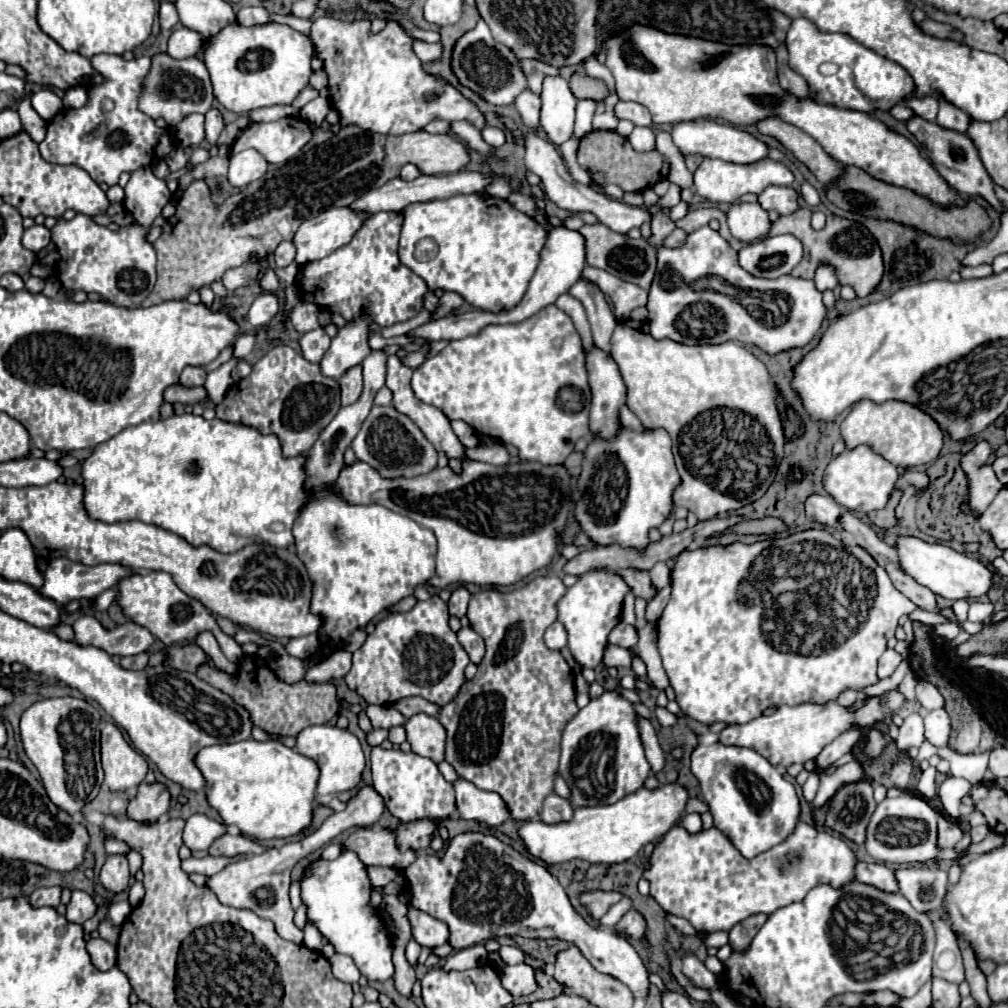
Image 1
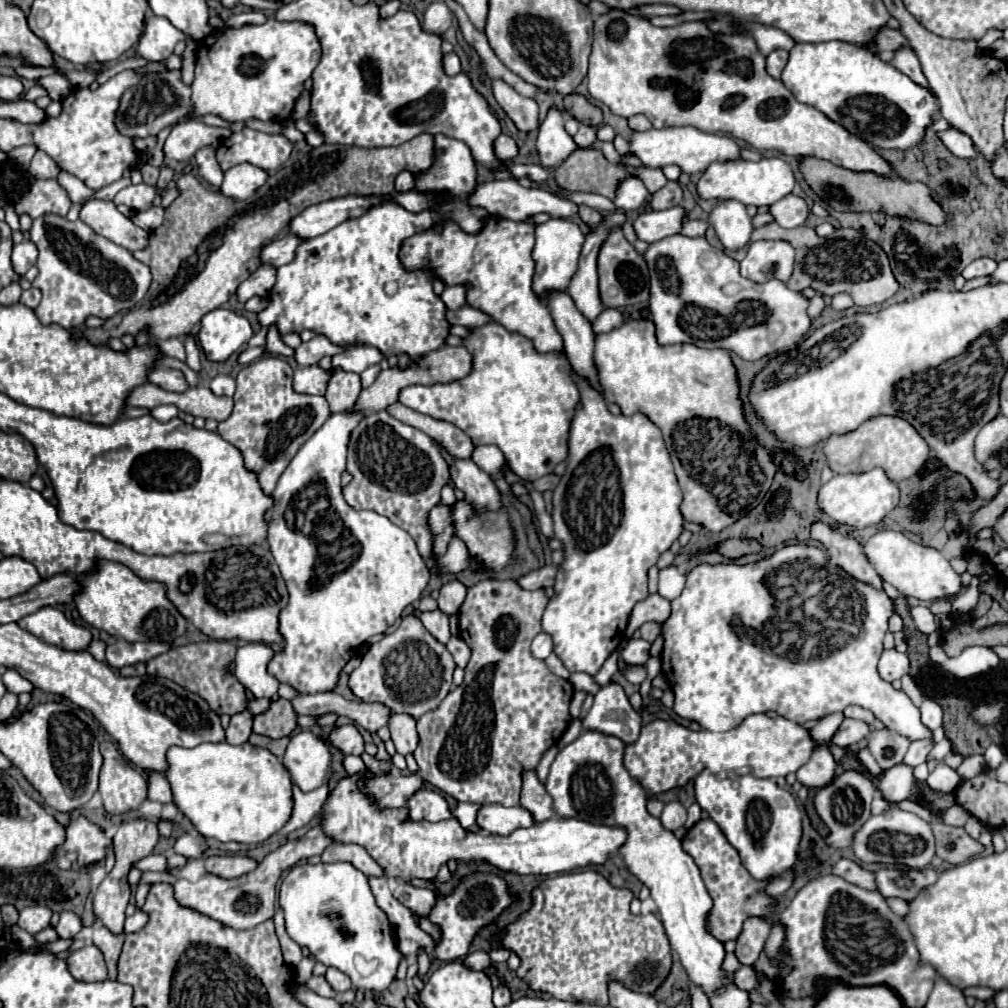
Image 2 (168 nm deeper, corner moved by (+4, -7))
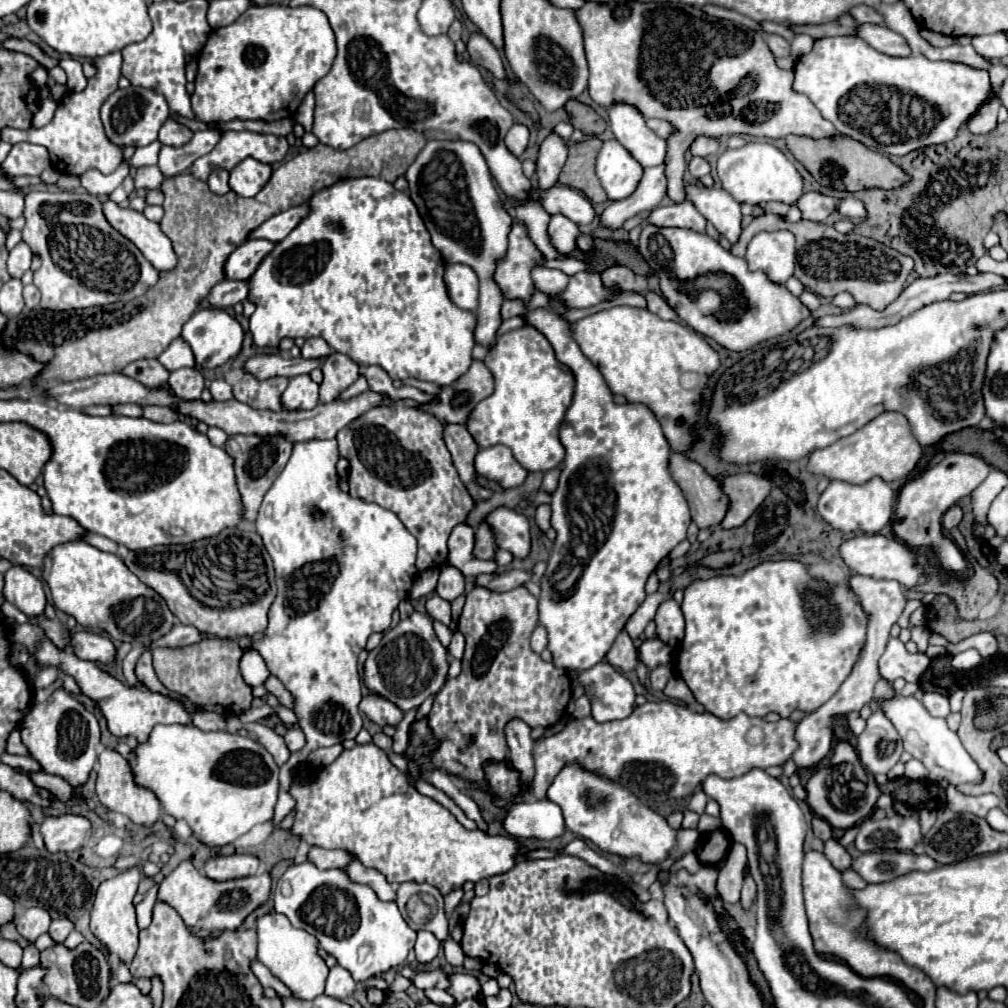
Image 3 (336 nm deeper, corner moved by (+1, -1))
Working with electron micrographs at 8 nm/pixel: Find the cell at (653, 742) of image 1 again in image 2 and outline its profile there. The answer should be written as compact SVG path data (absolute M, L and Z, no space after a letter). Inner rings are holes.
M618 683L600 687L594 695L594 705L586 717L580 719L584 731L598 731L618 737L624 743L634 743L642 727L640 713L630 705L624 689Z

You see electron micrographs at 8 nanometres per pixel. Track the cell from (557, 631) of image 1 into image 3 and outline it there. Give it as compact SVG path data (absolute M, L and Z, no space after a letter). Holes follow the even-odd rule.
M537 625L531 635L531 649L535 653L541 653L547 647L547 629L543 625Z

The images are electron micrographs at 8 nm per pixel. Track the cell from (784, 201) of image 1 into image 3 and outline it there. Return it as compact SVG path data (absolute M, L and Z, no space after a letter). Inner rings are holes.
M803 193L797 201L795 207L801 211L803 219L807 221L823 221L837 205L837 199L825 197L821 193Z

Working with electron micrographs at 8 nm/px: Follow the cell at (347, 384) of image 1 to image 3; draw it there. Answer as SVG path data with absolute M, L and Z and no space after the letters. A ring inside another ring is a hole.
M331 353L323 363L321 371L323 371L323 383L319 399L323 403L335 401L359 377L359 365L343 353Z

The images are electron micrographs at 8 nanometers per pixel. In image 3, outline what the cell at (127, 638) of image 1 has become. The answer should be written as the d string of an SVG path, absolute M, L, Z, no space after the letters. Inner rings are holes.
M177 623L167 635L153 641L149 645L149 649L155 649L155 647L183 647L183 645L193 645L193 643L199 643L199 641L201 641L201 633L193 625Z

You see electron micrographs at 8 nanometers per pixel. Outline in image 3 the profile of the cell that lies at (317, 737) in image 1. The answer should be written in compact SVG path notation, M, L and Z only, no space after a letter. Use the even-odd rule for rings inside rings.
M291 727L291 729L287 731L287 735L285 735L285 743L287 743L289 751L295 753L295 751L299 751L299 749L305 747L305 735L301 733L301 729Z

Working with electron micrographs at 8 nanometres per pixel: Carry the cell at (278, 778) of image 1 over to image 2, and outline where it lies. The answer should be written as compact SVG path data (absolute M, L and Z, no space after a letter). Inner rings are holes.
M202 743L198 747L170 747L166 753L168 769L164 771L166 781L172 787L174 805L192 821L194 829L220 843L262 843L270 835L278 833L282 825L292 815L292 779L284 765L262 747L252 747L250 743L228 745L228 743Z

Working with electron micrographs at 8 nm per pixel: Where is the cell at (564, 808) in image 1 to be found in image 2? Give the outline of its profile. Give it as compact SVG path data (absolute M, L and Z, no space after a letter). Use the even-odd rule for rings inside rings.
M528 769L522 773L522 793L520 793L520 805L528 809L538 823L548 821L554 817L554 809L550 803L550 795L546 795L544 785L536 777L534 769Z

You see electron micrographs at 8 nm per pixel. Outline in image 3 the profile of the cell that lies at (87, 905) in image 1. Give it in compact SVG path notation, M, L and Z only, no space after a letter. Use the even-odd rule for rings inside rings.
M59 917L59 919L55 919L55 921L51 923L49 933L51 933L51 937L53 937L57 943L63 943L65 937L67 937L73 929L75 929L75 925L73 925L67 917Z

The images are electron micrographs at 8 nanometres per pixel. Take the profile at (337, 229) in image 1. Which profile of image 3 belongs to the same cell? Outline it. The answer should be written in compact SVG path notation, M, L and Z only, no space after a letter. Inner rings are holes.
M257 239L239 245L225 263L225 277L239 281L249 279L257 271L257 265L261 265L261 257L265 257L265 253L273 249L273 245L275 245L273 241L257 241Z

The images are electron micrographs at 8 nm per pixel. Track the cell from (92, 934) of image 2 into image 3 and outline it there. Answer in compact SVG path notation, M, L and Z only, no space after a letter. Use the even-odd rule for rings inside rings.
M117 961L117 963L113 965L113 977L115 977L115 981L119 981L119 983L129 983L129 981L131 981L129 967L127 967L123 961Z

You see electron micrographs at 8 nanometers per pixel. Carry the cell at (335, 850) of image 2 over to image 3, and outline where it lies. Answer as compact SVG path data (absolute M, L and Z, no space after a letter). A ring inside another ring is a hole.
M311 847L309 849L309 861L315 863L319 869L333 869L333 867L345 867L355 857L351 853L345 853L343 849L323 849L323 847Z

